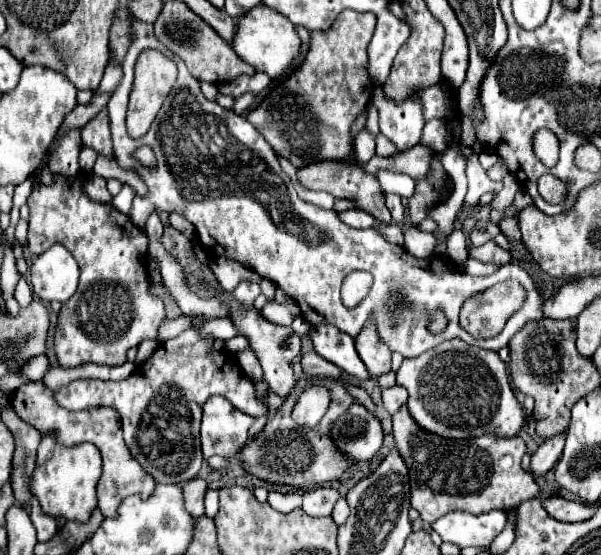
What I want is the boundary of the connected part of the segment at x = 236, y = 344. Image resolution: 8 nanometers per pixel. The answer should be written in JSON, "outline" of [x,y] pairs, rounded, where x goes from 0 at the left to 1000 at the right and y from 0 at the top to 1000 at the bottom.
{"outline":[[[389,605],[383,613],[373,613],[373,631],[383,634],[383,638],[393,638],[393,634],[399,634],[406,627],[413,627],[413,616],[409,616],[406,605]]]}

